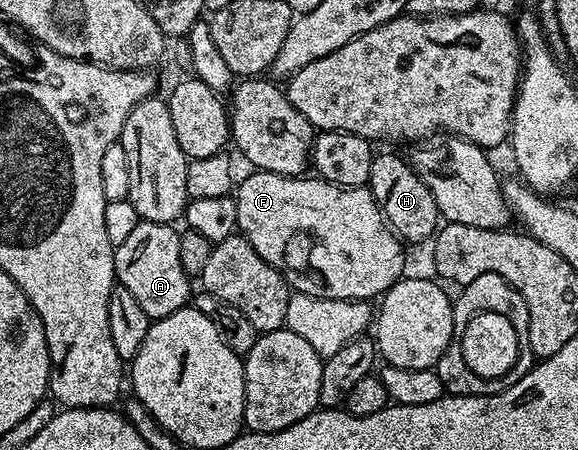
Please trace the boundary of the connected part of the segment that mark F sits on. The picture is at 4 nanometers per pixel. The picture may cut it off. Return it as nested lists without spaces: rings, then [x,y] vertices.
[[[257,169],[249,172],[251,175],[246,180],[239,182],[236,187],[234,200],[236,201],[236,221],[238,222],[238,231],[256,249],[268,265],[272,265],[286,278],[286,284],[290,286],[291,292],[299,295],[311,295],[312,297],[324,297],[325,299],[360,299],[363,301],[374,301],[386,294],[389,287],[403,278],[404,271],[402,266],[406,263],[406,255],[402,252],[404,243],[396,234],[393,227],[387,223],[386,218],[382,215],[382,210],[378,208],[378,203],[374,199],[369,186],[364,187],[341,187],[335,183],[330,183],[327,179],[317,177],[295,177],[292,175],[277,175]]]

